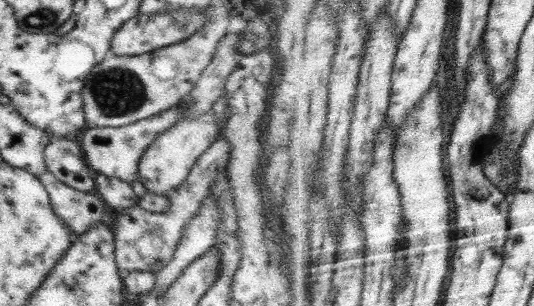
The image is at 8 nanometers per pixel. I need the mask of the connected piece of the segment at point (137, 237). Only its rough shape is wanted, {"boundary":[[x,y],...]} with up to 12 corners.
{"boundary":[[220,135],[154,213],[117,211],[120,269],[156,274],[173,260],[182,230],[215,179],[230,142]]}

